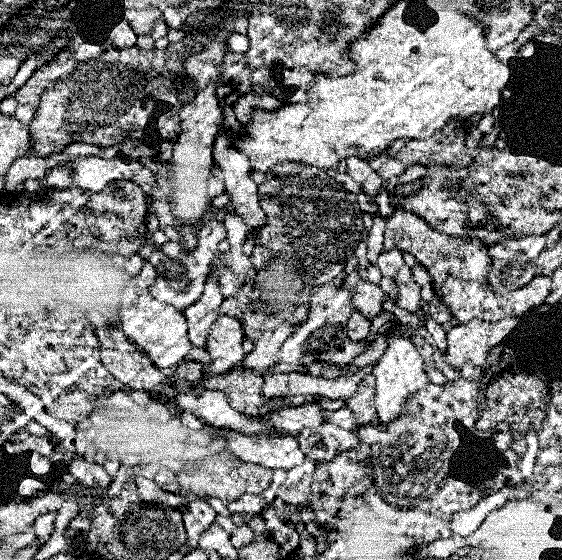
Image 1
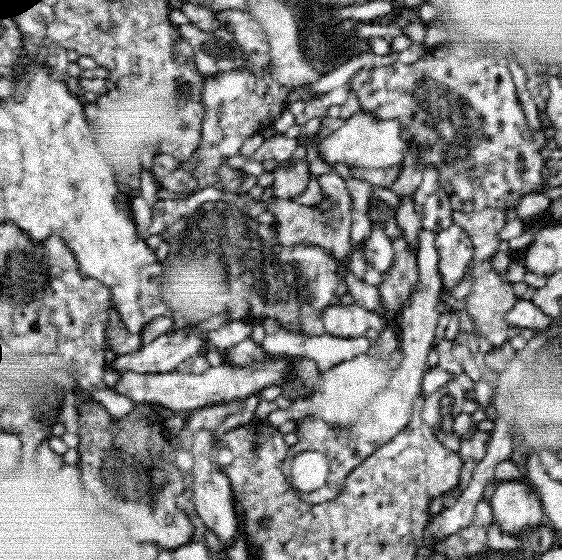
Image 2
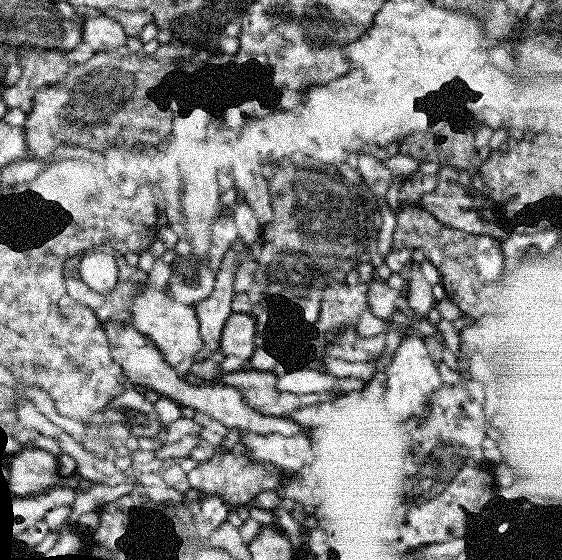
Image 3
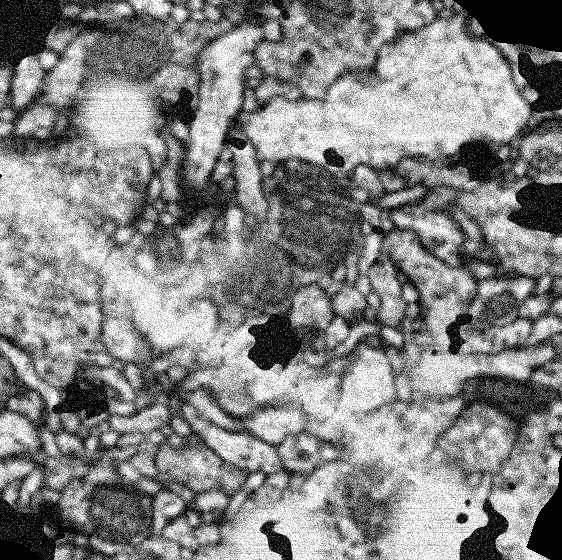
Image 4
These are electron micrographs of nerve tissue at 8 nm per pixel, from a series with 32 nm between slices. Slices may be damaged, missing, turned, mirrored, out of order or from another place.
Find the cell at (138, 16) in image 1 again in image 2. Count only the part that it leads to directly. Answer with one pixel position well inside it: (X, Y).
(48, 462)

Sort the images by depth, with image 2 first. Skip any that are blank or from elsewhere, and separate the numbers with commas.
2, 3, 1, 4

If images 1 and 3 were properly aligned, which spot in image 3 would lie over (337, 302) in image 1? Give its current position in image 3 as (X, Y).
(348, 300)

